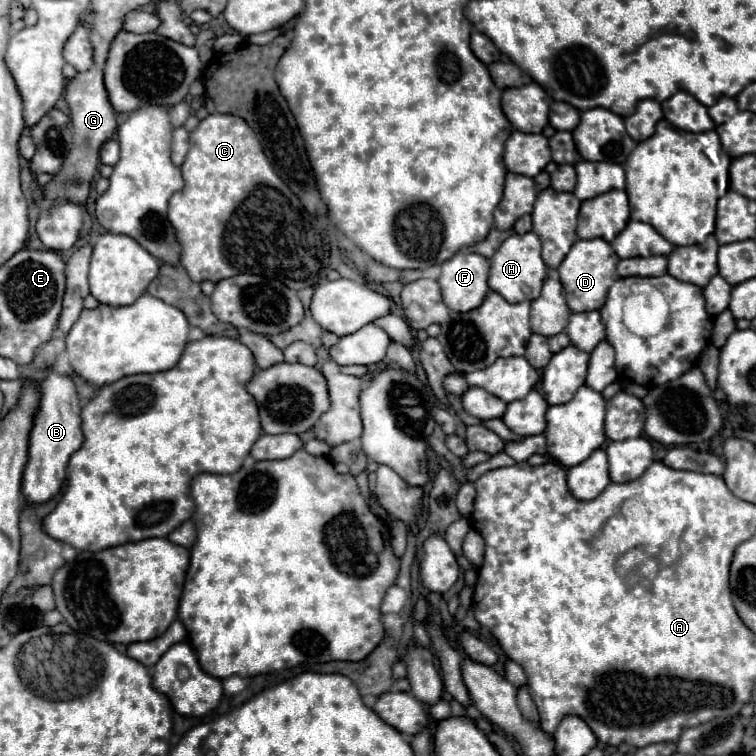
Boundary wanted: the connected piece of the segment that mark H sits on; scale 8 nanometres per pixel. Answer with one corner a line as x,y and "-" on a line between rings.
533,232
511,234
491,258
489,286
493,292
501,294
507,302
523,302
537,298
545,276
547,276
547,266
541,258
541,240

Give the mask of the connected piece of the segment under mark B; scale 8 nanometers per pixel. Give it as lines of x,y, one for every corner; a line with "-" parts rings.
47,372
47,376
39,382
41,386
41,402
39,412
33,422
33,430
29,434
29,462
23,472
21,492
29,504
43,504
59,494
65,474
67,462
75,450
83,444
81,434
81,402
75,392
75,384
67,376
59,376
55,372

